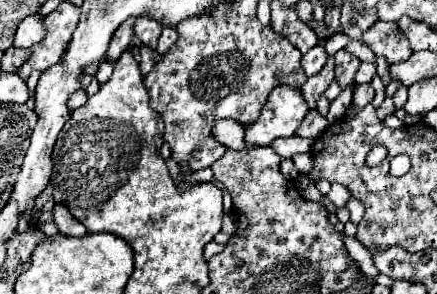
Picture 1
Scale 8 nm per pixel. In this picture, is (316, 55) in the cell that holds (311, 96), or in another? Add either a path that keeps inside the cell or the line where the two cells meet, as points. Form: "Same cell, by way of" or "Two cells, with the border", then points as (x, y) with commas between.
Two cells, with the border (308, 77), (317, 75), (320, 71), (322, 71), (322, 69), (326, 66), (329, 56)

